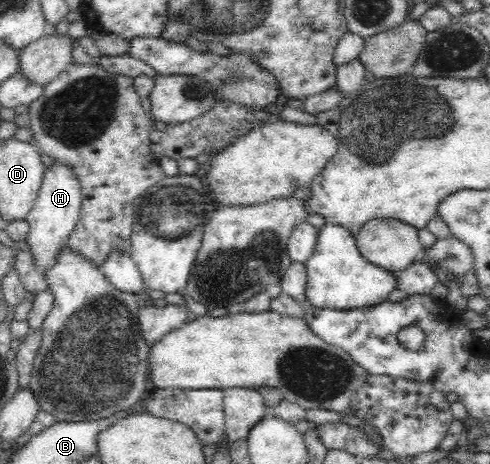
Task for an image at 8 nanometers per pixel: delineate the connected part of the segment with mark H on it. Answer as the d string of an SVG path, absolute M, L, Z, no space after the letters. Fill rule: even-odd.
M55 159L52 161L51 166L47 166L44 170L41 188L26 218L29 232L25 241L30 246L36 269L41 274L55 264L57 255L68 244L81 210L81 185L77 175L65 163L59 163Z

